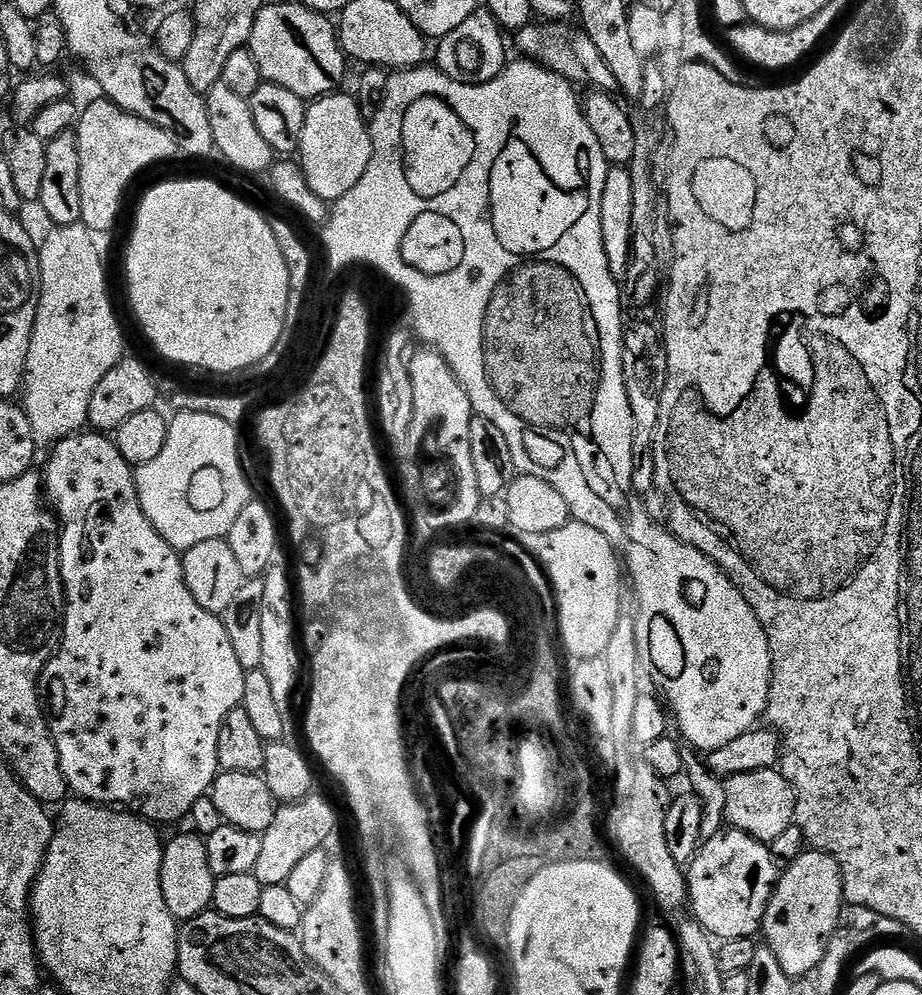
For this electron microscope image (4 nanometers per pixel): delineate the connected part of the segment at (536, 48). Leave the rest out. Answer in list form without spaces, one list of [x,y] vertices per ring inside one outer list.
[[[544,22],[527,24],[522,31],[515,33],[516,48],[521,57],[527,58],[552,72],[571,80],[573,85],[589,84],[589,89],[605,94],[619,93],[620,87],[610,66],[606,66],[606,58],[598,54],[598,46],[590,42],[590,38],[584,33],[583,28],[560,28],[564,26],[549,26]]]

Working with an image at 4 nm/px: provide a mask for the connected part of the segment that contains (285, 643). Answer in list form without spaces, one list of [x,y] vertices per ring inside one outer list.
[[[273,562],[269,566],[268,569],[263,574],[263,582],[264,582],[264,593],[262,594],[262,662],[260,663],[259,668],[264,671],[266,674],[266,679],[270,681],[270,690],[274,693],[274,702],[278,702],[278,706],[282,709],[287,709],[289,707],[288,703],[292,700],[292,691],[296,688],[296,679],[300,676],[300,652],[296,649],[296,632],[298,636],[298,624],[296,626],[295,622],[292,621],[292,596],[288,593],[288,572],[290,576],[290,568],[288,568],[284,564],[280,564],[281,562]]]

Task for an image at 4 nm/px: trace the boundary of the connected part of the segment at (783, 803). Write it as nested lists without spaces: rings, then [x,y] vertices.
[[[763,768],[746,774],[729,776],[726,780],[725,818],[731,827],[749,832],[756,840],[770,842],[794,823],[796,790],[783,771]]]

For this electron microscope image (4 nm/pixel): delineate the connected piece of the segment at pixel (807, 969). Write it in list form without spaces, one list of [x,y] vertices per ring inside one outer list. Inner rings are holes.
[[[805,850],[797,860],[791,861],[785,867],[788,868],[785,872],[783,869],[764,915],[762,936],[768,939],[765,940],[766,947],[774,950],[784,973],[793,978],[804,978],[815,973],[826,954],[829,938],[842,924],[840,907],[845,907],[846,901],[844,899],[844,877],[840,875],[840,861],[827,850],[819,851]]]

